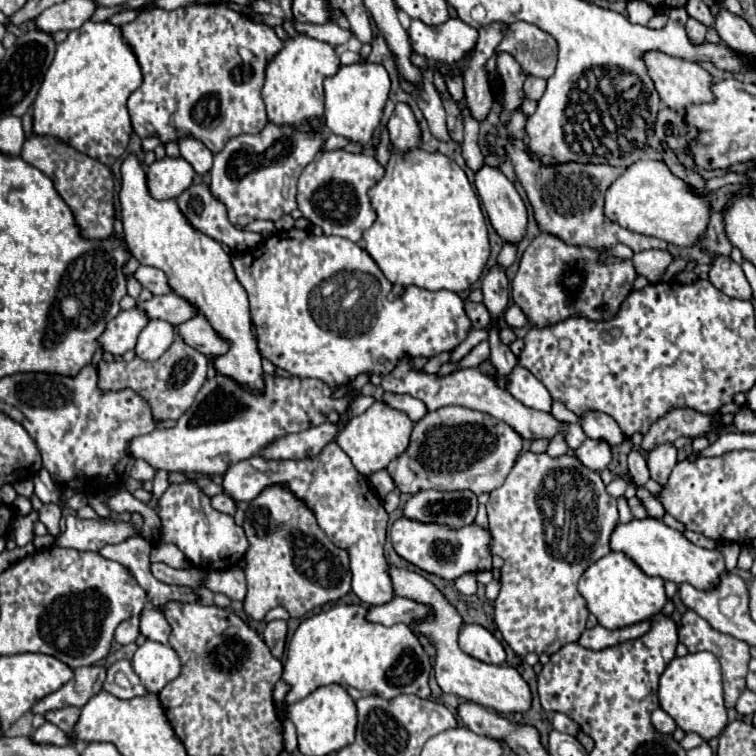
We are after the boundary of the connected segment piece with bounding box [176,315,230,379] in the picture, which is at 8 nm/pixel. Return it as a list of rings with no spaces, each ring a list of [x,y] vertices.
[[[198,315],[196,319],[190,319],[188,323],[182,323],[176,327],[178,335],[192,347],[196,347],[200,353],[204,353],[208,357],[209,368],[207,378],[212,379],[212,375],[216,375],[214,369],[214,357],[224,355],[230,349],[230,343],[226,339],[222,339],[212,325],[208,323],[208,319],[204,315]]]

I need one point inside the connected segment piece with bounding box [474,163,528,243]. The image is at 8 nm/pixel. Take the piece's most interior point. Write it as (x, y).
(505, 208)

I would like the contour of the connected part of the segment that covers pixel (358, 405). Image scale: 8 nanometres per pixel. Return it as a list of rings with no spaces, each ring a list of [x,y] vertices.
[[[360,396],[350,405],[350,415],[360,415],[374,403],[375,399],[371,396]]]

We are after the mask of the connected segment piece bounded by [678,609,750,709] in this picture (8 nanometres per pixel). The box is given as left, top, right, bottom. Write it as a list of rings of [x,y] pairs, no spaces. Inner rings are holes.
[[[686,611],[684,617],[682,617],[682,627],[678,631],[678,637],[680,641],[688,647],[690,653],[698,653],[698,651],[710,651],[718,657],[720,665],[722,665],[722,681],[724,681],[724,701],[726,701],[726,707],[734,707],[736,705],[736,699],[740,697],[740,693],[746,689],[746,673],[748,673],[748,661],[750,661],[750,647],[748,643],[732,637],[732,635],[726,635],[726,633],[720,633],[716,629],[710,627],[708,621],[704,621],[700,615],[696,615],[694,611]]]

